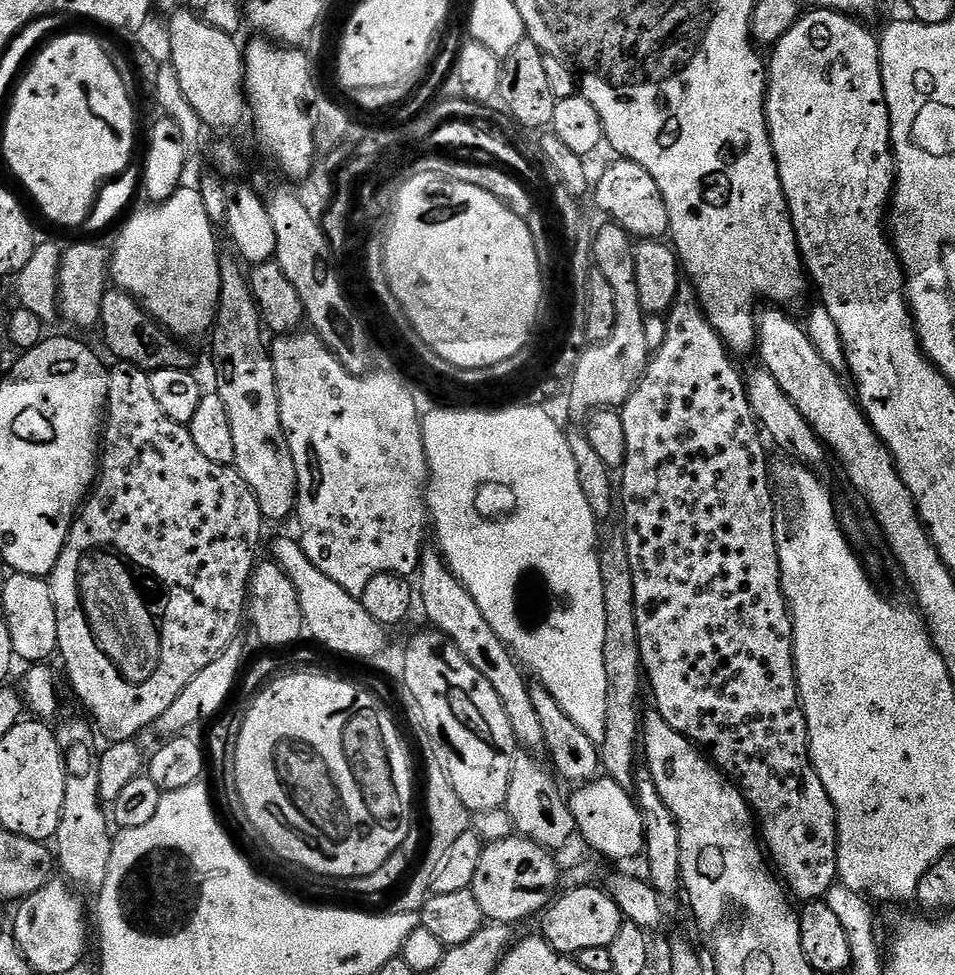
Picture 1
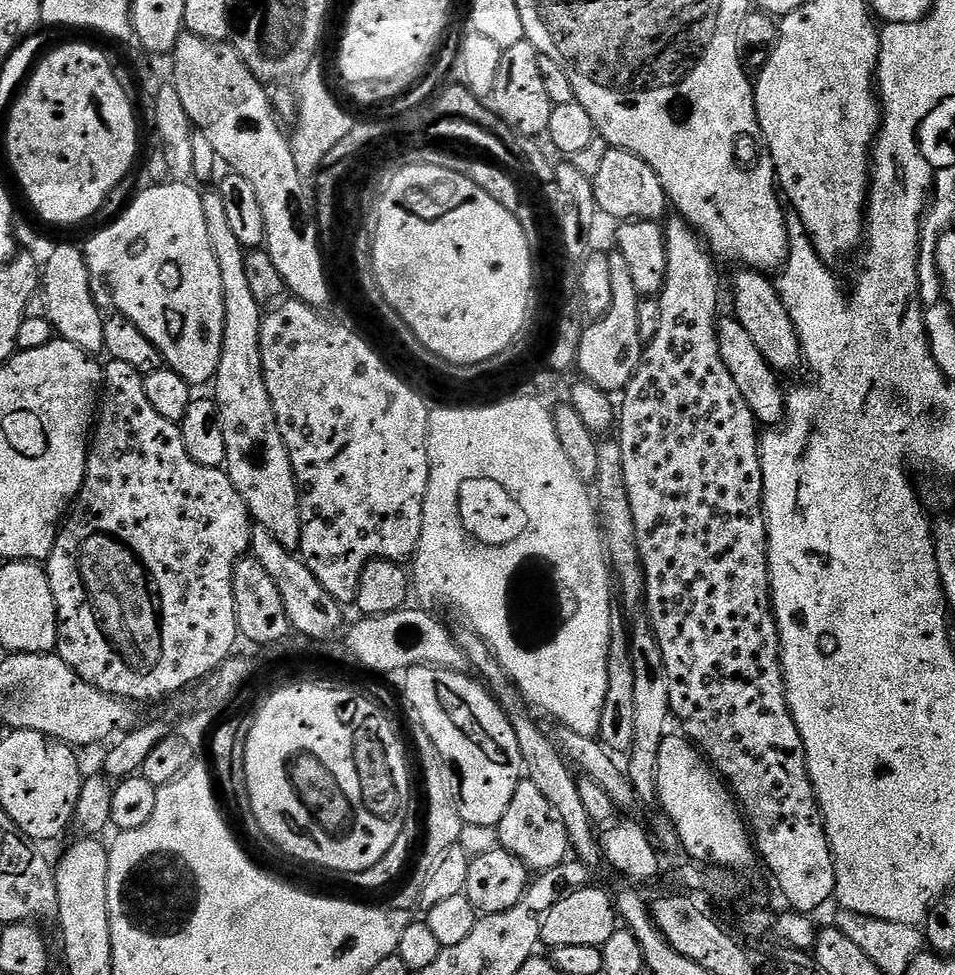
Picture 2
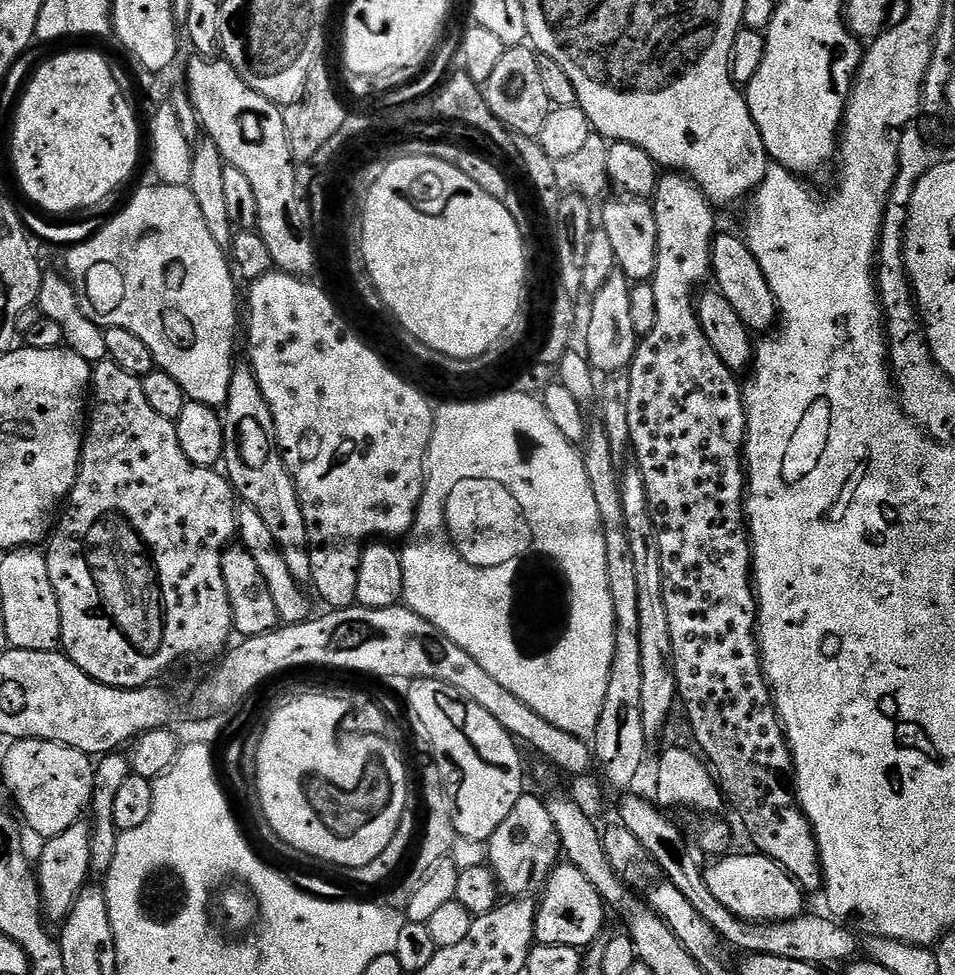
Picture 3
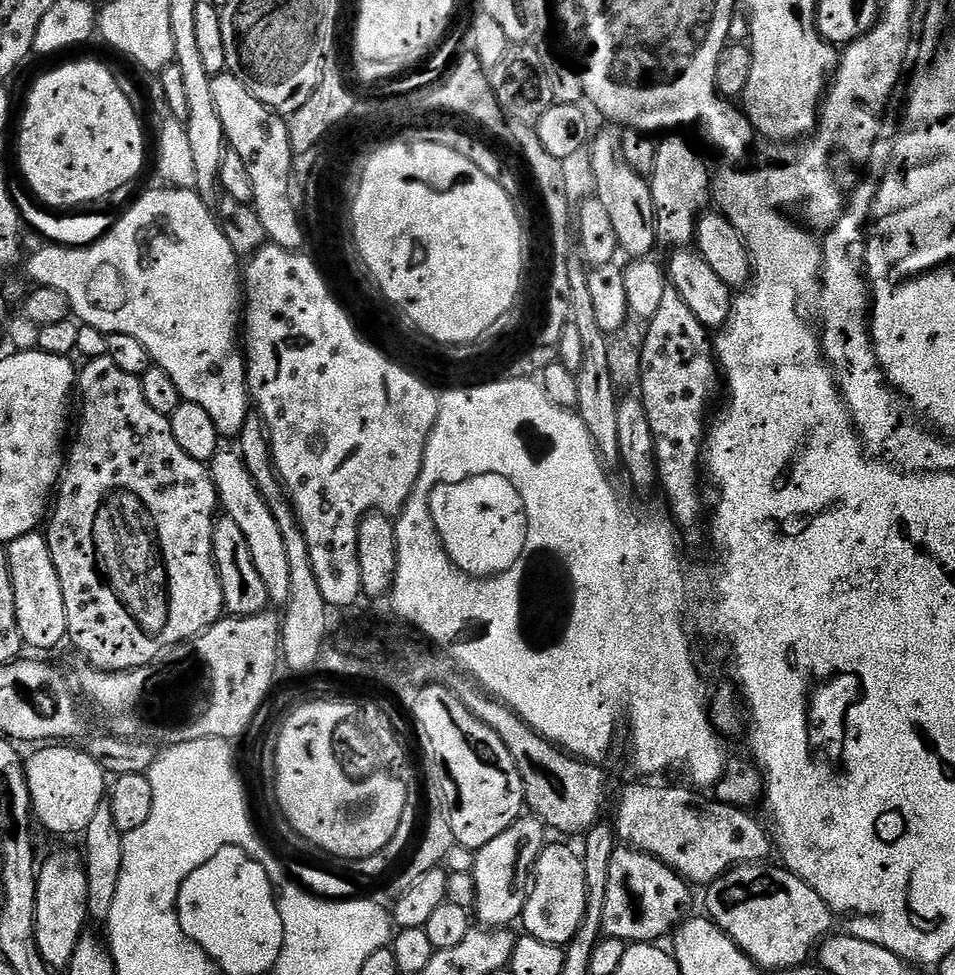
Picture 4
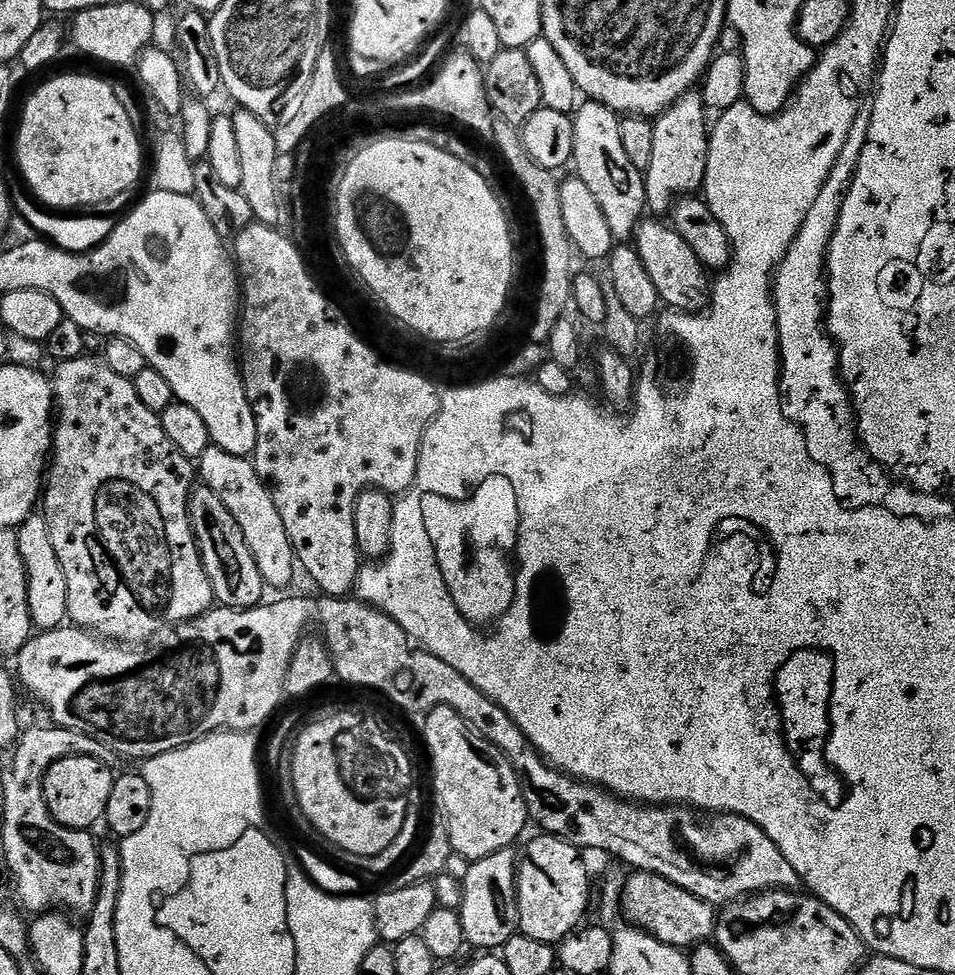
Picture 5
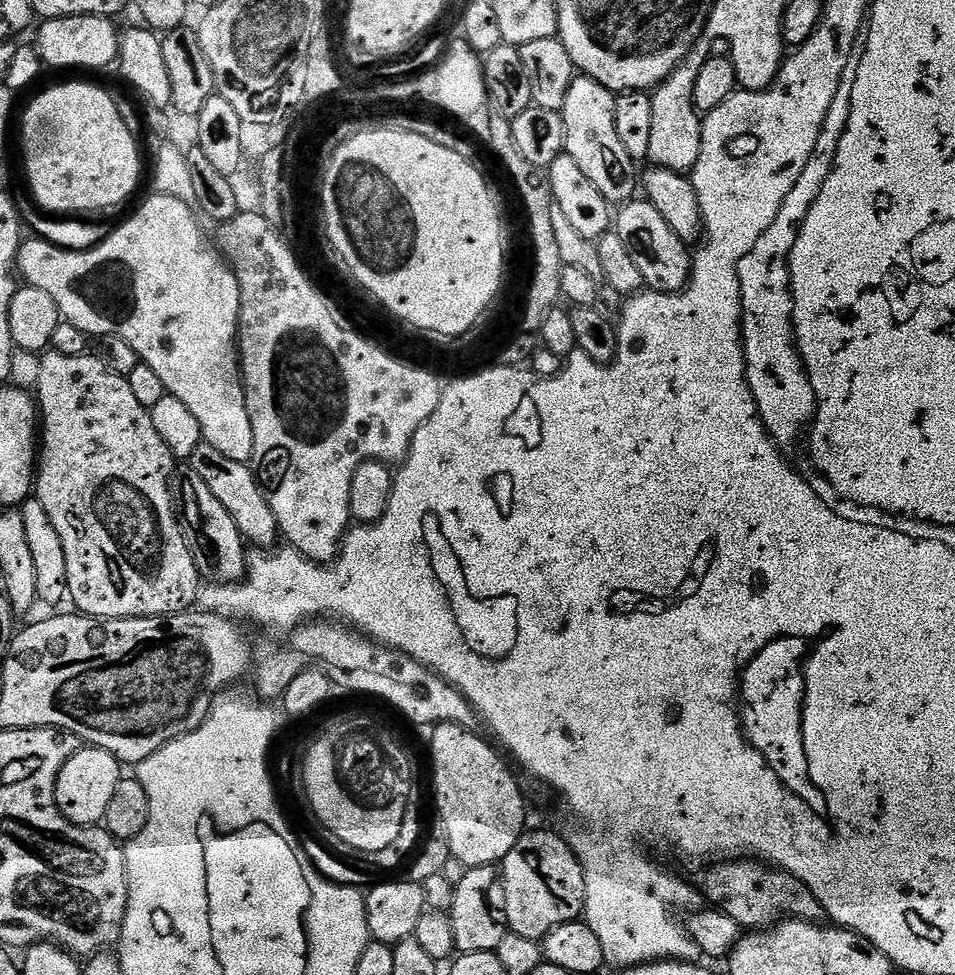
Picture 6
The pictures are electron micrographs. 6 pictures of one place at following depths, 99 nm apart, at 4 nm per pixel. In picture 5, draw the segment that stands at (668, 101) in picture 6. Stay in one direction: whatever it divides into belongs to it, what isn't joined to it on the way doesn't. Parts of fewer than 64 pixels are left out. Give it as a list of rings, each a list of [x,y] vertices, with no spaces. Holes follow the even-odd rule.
[[[693,90],[675,100],[666,111],[655,117],[652,126],[654,147],[650,166],[644,173],[644,203],[653,217],[667,217],[677,198],[699,193],[703,189],[708,157],[704,116],[706,117],[706,109],[701,93]]]

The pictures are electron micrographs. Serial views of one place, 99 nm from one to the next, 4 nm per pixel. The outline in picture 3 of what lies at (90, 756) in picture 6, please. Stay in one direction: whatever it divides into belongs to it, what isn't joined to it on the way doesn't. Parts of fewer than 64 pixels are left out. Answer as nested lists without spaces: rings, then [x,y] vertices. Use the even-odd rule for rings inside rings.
[[[17,740],[4,756],[4,784],[16,799],[24,820],[40,838],[57,836],[89,811],[94,794],[93,757],[49,740]]]

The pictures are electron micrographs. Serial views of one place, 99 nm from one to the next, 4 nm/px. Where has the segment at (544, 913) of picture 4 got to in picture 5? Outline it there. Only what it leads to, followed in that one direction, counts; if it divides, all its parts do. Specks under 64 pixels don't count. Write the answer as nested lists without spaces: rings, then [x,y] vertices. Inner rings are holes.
[[[536,834],[536,837],[528,844],[528,849],[522,852],[522,859],[518,864],[518,871],[516,874],[516,905],[518,906],[518,914],[520,915],[519,931],[523,935],[530,938],[538,938],[538,942],[546,942],[547,944],[556,946],[560,941],[565,940],[571,933],[577,931],[585,923],[584,915],[588,912],[588,868],[584,865],[581,849],[576,848],[570,842],[566,842],[557,836],[549,836],[547,834]]]

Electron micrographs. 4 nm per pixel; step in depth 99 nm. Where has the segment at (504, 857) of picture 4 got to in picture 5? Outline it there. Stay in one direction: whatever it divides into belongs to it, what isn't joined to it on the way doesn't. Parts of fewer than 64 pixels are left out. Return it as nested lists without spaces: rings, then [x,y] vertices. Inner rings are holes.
[[[515,847],[498,850],[490,858],[473,860],[468,873],[462,881],[462,918],[464,943],[469,949],[500,950],[512,936],[517,935],[520,915],[516,905],[516,874],[518,871],[518,852]]]

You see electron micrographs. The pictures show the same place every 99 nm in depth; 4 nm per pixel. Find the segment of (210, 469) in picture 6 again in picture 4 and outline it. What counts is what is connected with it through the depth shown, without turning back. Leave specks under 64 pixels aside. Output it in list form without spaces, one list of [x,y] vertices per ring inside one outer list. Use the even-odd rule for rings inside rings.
[[[221,450],[210,461],[212,481],[216,487],[216,499],[223,515],[233,520],[246,537],[254,567],[266,586],[266,594],[273,605],[283,606],[290,598],[290,566],[286,563],[286,545],[282,543],[282,530],[274,518],[264,496],[258,490],[252,475],[246,470],[245,462],[239,451]]]

